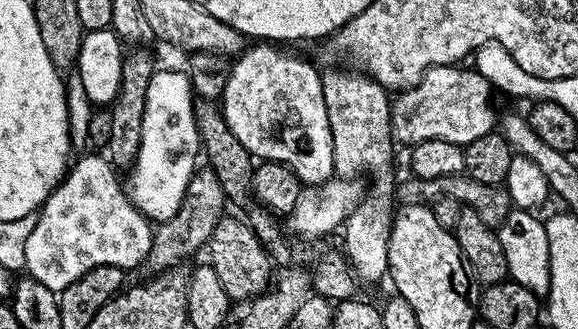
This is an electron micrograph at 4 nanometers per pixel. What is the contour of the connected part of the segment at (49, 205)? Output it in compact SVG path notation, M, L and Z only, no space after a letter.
M88 152L77 158L80 159L71 163L60 185L48 195L43 206L39 207L37 226L25 246L27 273L34 280L46 284L46 288L57 292L74 284L74 280L78 280L95 266L116 266L119 270L131 271L131 266L140 266L146 262L152 244L153 223L128 198L121 179L120 182L116 179L117 171L107 157Z

